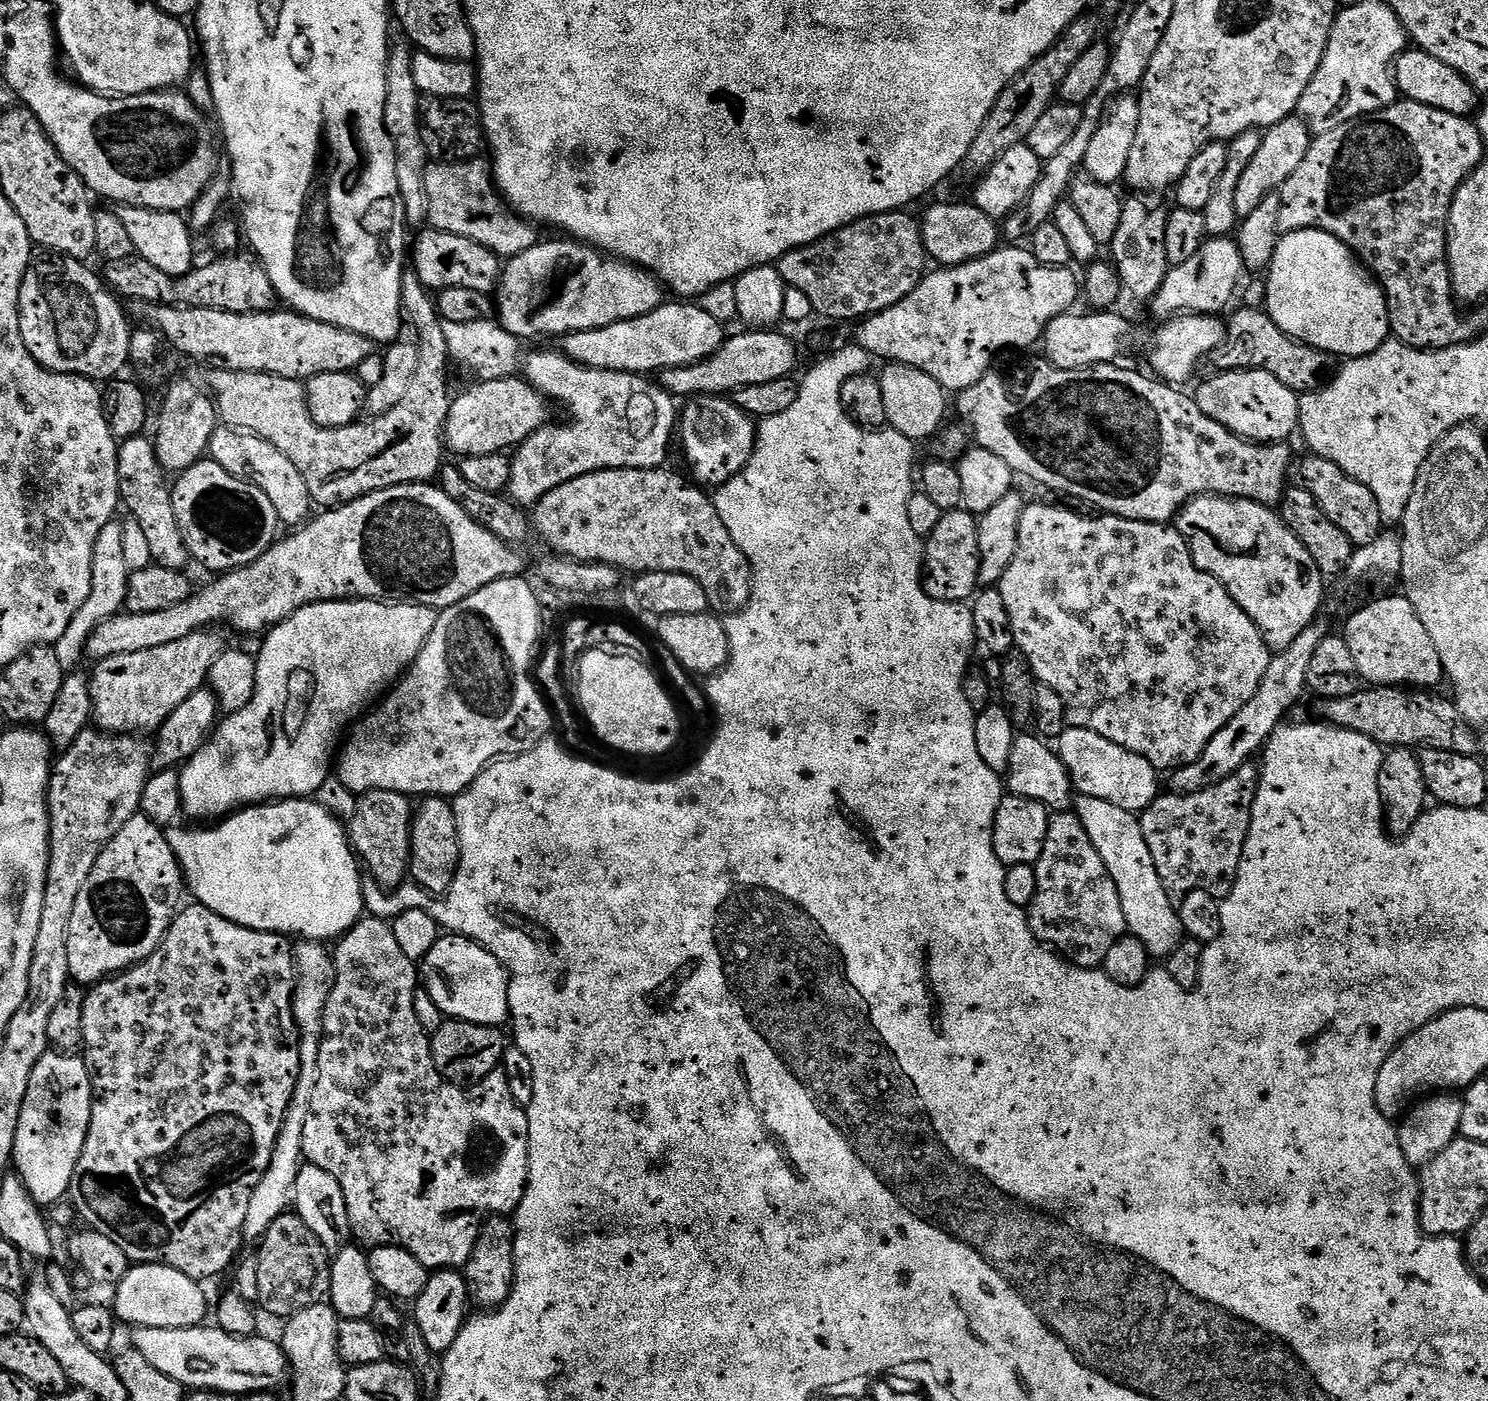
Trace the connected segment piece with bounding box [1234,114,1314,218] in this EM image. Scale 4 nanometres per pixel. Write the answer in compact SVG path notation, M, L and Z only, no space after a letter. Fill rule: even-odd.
M1299 115L1287 116L1282 122L1270 126L1262 135L1262 146L1258 146L1258 154L1254 154L1254 162L1246 170L1242 170L1242 178L1234 194L1234 210L1238 210L1241 218L1254 214L1258 206L1262 206L1265 198L1277 195L1286 178L1294 175L1294 170L1302 166L1306 154L1310 150L1314 133Z

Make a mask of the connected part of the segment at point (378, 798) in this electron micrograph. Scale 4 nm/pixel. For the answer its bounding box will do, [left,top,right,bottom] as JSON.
[347,790,414,890]

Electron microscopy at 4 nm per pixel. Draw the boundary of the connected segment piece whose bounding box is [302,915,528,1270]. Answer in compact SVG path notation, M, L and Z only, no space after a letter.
M365 915L349 932L339 937L336 946L336 952L334 948L336 981L334 982L334 990L330 990L330 998L326 1002L326 1010L324 1011L324 1034L320 1038L320 1053L318 1054L318 1086L314 1086L314 1098L310 1098L310 1114L306 1114L306 1130L302 1130L304 1160L309 1164L318 1166L322 1170L326 1170L326 1174L333 1176L342 1186L342 1198L346 1202L346 1214L350 1218L351 1239L357 1245L363 1246L368 1250L390 1246L405 1248L410 1250L410 1254L414 1254L414 1258L418 1258L418 1262L422 1262L422 1266L426 1266L430 1270L463 1269L464 1264L468 1261L470 1254L474 1250L476 1239L480 1233L479 1227L484 1223L485 1219L497 1214L515 1213L516 1207L522 1202L524 1191L528 1185L528 1113L514 1098L514 1094L510 1094L510 1082L506 1082L506 1074L502 1070L492 1072L482 1083L473 1084L470 1088L459 1088L457 1084L451 1084L450 1081L442 1078L442 1074L438 1074L438 1070L434 1066L434 1058L432 1057L431 1037L429 1033L422 1030L422 1022L418 1022L417 1016L414 1015L414 998L418 991L418 968L410 958L406 958L406 953L398 947L398 942L394 938L394 930L387 919Z

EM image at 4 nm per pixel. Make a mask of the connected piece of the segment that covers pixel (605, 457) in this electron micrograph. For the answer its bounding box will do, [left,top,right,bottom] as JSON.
[506,350,678,506]

